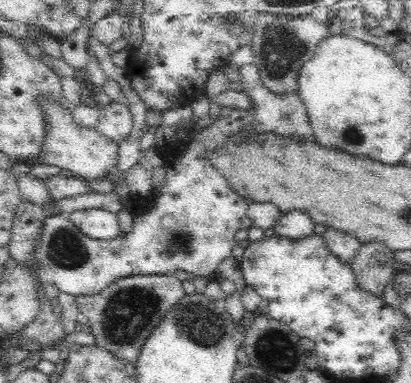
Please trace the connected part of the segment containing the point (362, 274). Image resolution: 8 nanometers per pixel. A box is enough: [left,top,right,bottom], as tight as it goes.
[350,242,395,299]

